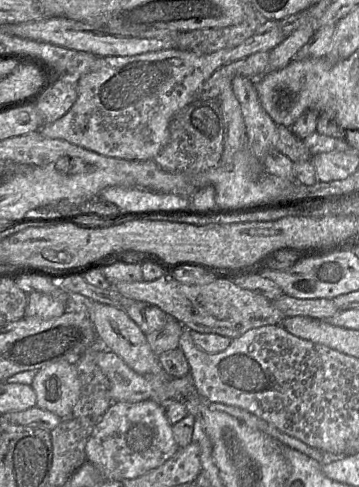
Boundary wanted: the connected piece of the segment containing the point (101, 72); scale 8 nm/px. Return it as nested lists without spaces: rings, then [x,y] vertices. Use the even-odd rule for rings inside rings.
[[[267,20],[238,46],[210,54],[165,49],[135,56],[98,57],[92,71],[76,83],[78,97],[70,110],[39,131],[47,138],[63,139],[106,157],[153,160],[169,141],[172,116],[197,99],[201,86],[218,68],[256,52],[270,52],[286,37],[279,21]]]

